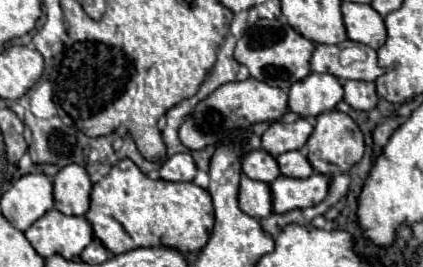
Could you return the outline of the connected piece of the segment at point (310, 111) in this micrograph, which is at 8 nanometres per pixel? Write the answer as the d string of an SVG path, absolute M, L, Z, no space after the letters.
M310 73L302 81L296 81L288 93L288 109L300 117L316 117L324 111L334 109L338 101L342 101L342 85L334 75L328 73Z

